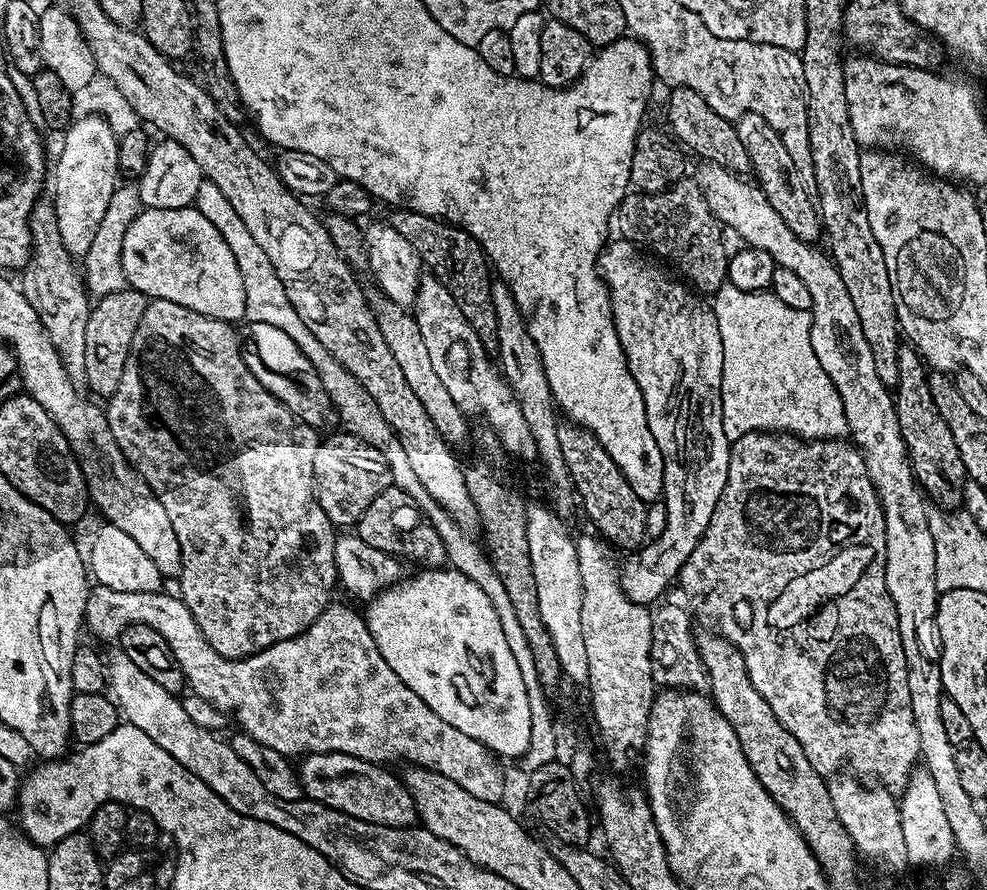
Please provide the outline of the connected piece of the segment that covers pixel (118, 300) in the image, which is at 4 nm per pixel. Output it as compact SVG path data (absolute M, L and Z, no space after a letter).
M126 286L114 294L97 299L91 305L86 322L86 370L83 383L88 384L87 391L93 397L107 398L118 390L118 382L122 382L122 370L126 370L126 358L130 354L134 334L138 330L138 322L142 322L142 314L146 314L149 302L149 297L143 296L137 288Z

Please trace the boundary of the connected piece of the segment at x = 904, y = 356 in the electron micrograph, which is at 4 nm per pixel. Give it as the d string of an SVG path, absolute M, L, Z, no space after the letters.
M901 346L898 350L898 382L894 386L898 430L908 451L912 474L916 477L916 483L920 485L923 495L933 505L939 505L945 510L956 510L966 500L966 475L957 443L931 398L929 373L915 348Z

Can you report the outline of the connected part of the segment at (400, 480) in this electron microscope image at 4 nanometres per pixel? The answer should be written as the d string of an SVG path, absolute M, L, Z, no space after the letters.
M204 180L196 195L195 207L202 214L205 214L206 218L210 219L210 222L219 230L223 240L230 246L235 261L238 262L239 272L243 276L243 286L246 290L245 319L249 323L269 324L290 336L320 378L338 420L341 417L340 420L345 426L343 428L345 433L356 436L360 441L366 442L367 445L374 447L382 454L391 472L393 485L414 499L415 504L419 506L424 516L437 530L438 536L442 538L443 545L446 547L448 564L457 572L466 574L471 581L480 586L492 604L497 606L510 605L508 590L506 590L499 574L495 572L483 547L478 542L476 544L474 541L468 540L463 528L457 523L459 522L457 517L441 506L426 490L422 480L418 478L401 440L388 424L386 418L382 416L380 408L361 383L359 377L326 350L326 346L318 341L318 338L311 333L305 320L294 310L293 304L286 296L285 286L282 285L282 280L278 278L277 271L274 270L274 264L267 257L266 252L262 250L262 246L251 237L245 223L242 222L242 218L238 217L238 213L234 211L234 206L228 202L226 196L222 194L222 190L209 180Z

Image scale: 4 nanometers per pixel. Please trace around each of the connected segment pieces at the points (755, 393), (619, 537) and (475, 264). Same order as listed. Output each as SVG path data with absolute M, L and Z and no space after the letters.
M725 283L713 295L712 309L715 314L715 320L718 322L719 333L722 337L723 348L723 376L722 376L722 404L723 418L722 426L723 433L726 434L731 442L740 439L742 435L750 432L759 432L761 434L791 434L797 438L820 438L828 434L836 434L839 428L845 427L843 415L827 416L826 413L831 410L832 404L834 408L834 397L836 396L836 388L830 382L830 378L822 370L822 366L818 366L818 362L812 353L812 347L808 341L808 325L809 321L803 315L791 312L786 306L782 306L782 302L778 302L778 298L773 296L771 291L763 292L746 292L740 291L737 287L730 283Z
M560 422L557 428L559 445L562 446L563 457L569 467L571 487L578 497L579 507L584 507L589 522L609 545L617 549L639 549L649 539L649 505L642 498L638 498L638 494L634 494L634 486L626 482L622 470L618 470L614 458L606 454L602 442L598 442L593 432L571 422Z
M397 209L393 213L389 216L388 223L414 246L421 263L425 264L431 275L447 286L458 303L462 316L470 323L484 348L489 352L497 351L498 320L491 294L492 272L481 245L463 228L449 224L439 217L422 215L408 209Z

